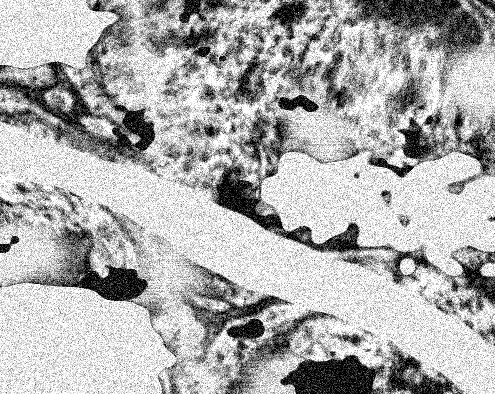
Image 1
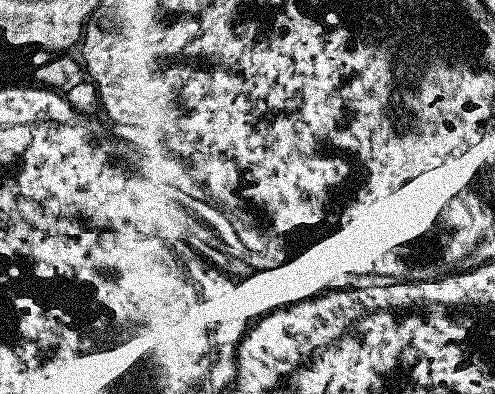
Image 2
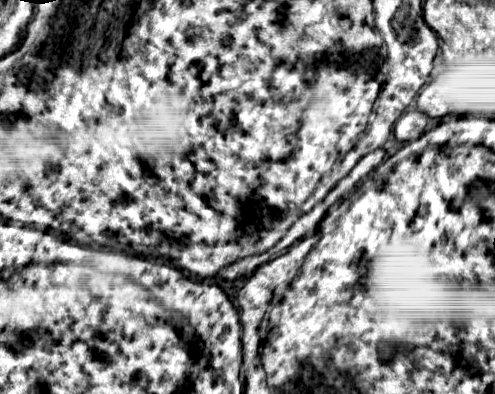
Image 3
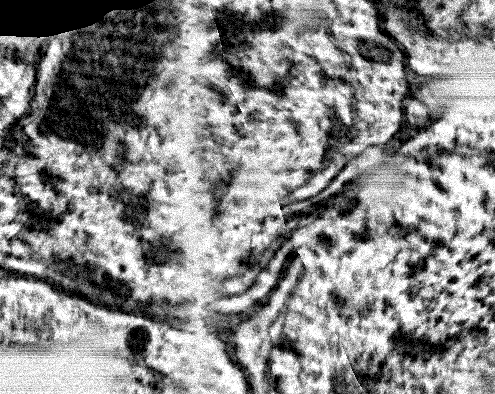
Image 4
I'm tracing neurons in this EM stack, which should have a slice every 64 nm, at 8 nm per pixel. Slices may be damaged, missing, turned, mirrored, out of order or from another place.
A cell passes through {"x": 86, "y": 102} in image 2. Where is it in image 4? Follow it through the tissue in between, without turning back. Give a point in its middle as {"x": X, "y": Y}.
{"x": 417, "y": 113}

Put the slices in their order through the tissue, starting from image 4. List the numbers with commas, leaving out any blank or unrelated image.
4, 2, 3, 1

